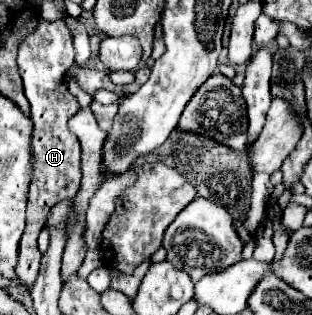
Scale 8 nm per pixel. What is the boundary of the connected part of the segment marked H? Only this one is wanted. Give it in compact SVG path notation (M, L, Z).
M40 18L38 28L20 44L18 48L18 66L22 70L24 92L30 102L30 120L34 124L30 152L34 154L32 166L32 182L30 182L30 198L28 198L28 212L26 212L26 228L20 240L20 254L16 272L24 280L26 286L32 286L38 270L42 252L38 250L38 234L42 224L50 214L50 208L56 202L70 200L76 196L82 180L82 150L78 138L68 130L68 118L78 112L78 100L66 88L66 70L74 64L74 46L72 36L64 22L48 22Z

